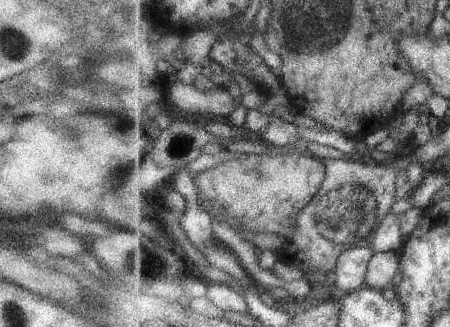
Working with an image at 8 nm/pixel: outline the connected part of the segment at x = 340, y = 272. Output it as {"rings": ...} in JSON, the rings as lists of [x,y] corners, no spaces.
{"rings":[[[349,247],[338,260],[335,291],[348,295],[366,286],[367,271],[374,254],[371,247]]]}

